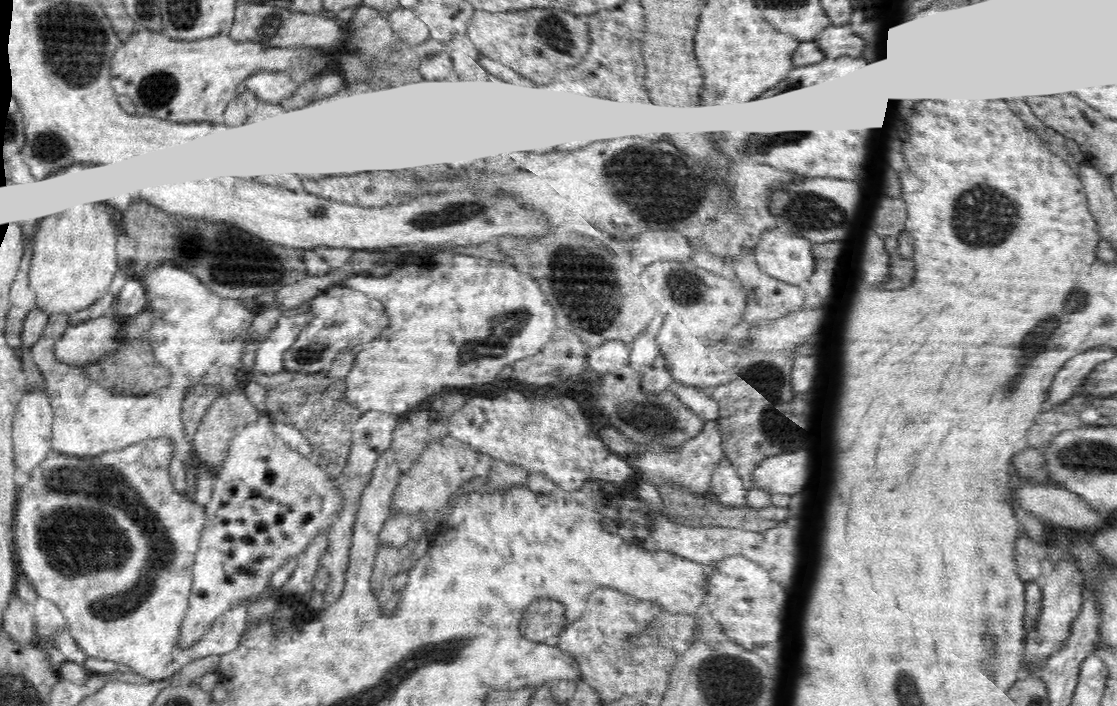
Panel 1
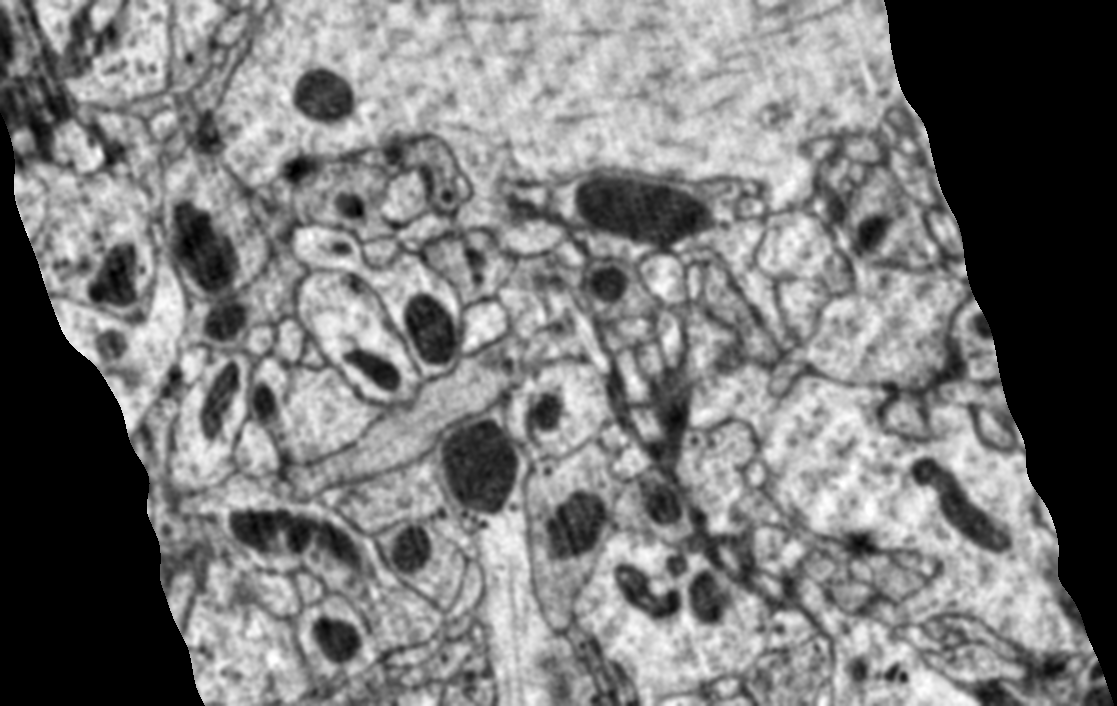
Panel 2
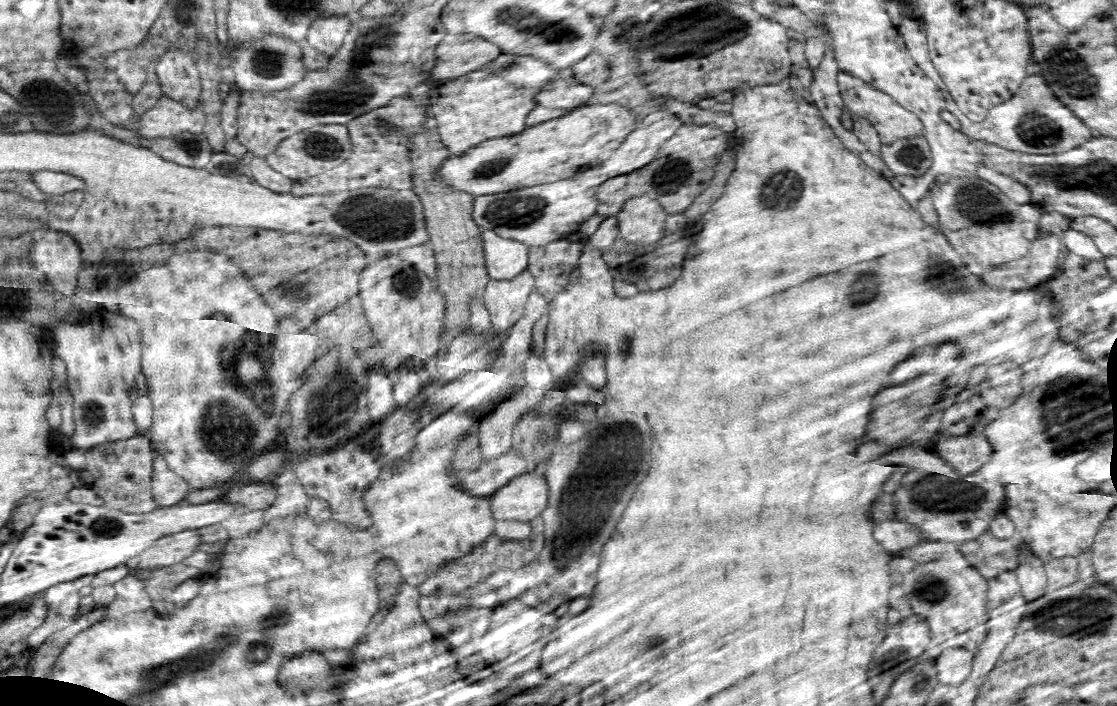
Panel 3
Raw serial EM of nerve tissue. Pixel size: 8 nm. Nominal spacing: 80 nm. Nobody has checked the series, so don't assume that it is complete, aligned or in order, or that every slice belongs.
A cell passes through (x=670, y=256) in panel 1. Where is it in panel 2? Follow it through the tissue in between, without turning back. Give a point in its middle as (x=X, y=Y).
(x=517, y=410)

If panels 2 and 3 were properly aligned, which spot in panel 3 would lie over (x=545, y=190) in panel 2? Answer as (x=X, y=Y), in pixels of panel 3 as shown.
(x=601, y=379)

